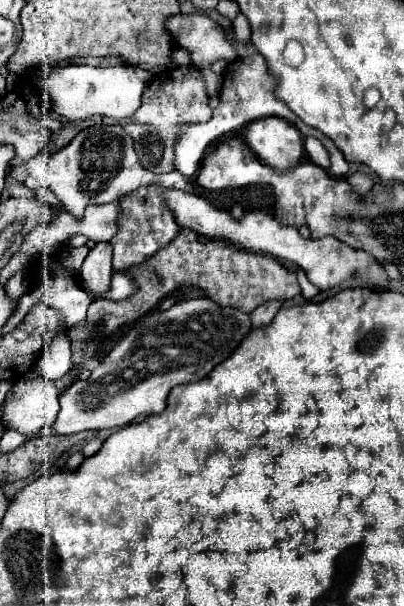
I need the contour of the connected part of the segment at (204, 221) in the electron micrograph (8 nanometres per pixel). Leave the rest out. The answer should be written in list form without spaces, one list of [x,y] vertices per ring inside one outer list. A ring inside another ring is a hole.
[[[164,188],[162,200],[174,212],[178,226],[190,228],[198,234],[204,232],[200,236],[226,240],[226,242],[232,242],[232,244],[242,246],[246,250],[272,254],[280,260],[290,260],[290,262],[298,264],[308,274],[308,280],[322,292],[332,290],[332,288],[344,284],[350,278],[358,278],[358,280],[364,280],[366,284],[372,284],[372,290],[376,290],[376,292],[386,290],[388,274],[386,274],[384,266],[380,262],[376,262],[376,258],[372,254],[366,254],[364,250],[354,250],[350,246],[346,246],[344,242],[338,242],[332,236],[326,236],[326,238],[320,238],[320,240],[306,240],[298,234],[296,228],[278,224],[272,214],[262,212],[262,210],[246,212],[242,220],[234,220],[230,216],[230,212],[216,208],[212,202],[208,202],[208,200],[196,196],[196,194],[176,190],[176,188]]]

